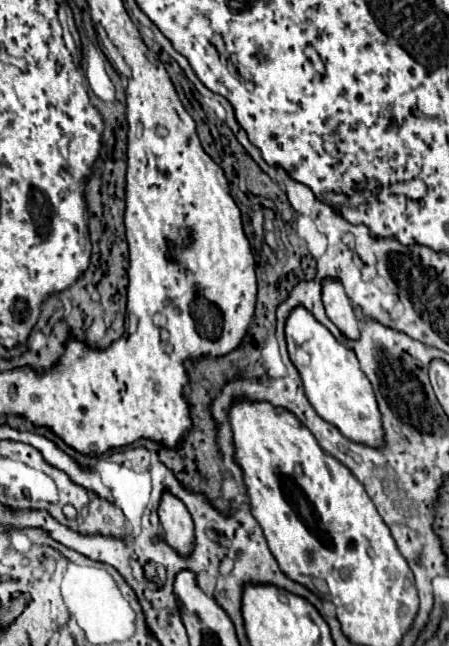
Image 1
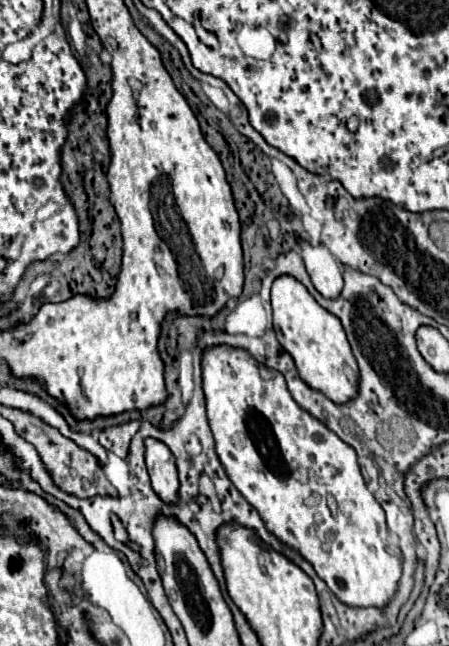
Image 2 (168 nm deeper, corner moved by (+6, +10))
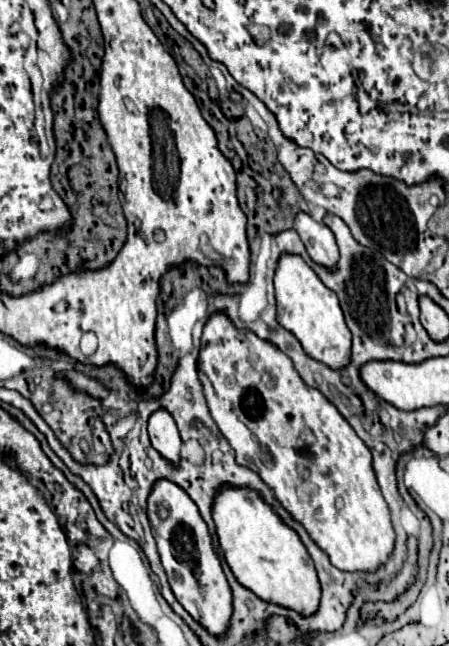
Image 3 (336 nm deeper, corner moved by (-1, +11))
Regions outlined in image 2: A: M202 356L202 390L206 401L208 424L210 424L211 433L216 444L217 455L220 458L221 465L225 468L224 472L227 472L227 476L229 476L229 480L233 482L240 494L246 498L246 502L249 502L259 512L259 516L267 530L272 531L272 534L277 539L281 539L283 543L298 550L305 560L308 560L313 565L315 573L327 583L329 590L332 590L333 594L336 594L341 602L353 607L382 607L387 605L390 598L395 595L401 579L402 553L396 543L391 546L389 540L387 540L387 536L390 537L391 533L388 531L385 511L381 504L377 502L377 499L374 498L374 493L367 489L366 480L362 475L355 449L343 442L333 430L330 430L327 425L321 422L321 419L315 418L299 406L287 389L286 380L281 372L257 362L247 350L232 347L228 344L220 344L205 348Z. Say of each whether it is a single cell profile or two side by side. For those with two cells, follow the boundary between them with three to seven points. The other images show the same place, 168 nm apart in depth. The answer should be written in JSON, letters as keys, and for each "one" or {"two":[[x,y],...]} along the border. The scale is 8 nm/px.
{"A":"one"}

